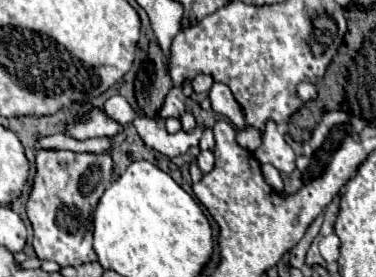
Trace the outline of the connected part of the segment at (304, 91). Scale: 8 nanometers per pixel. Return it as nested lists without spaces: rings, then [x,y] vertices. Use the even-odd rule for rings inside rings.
[[[300,83],[297,86],[297,92],[304,103],[317,97],[317,87],[312,83]]]

